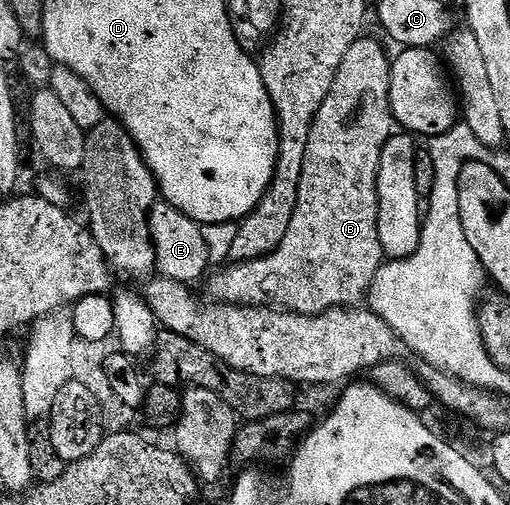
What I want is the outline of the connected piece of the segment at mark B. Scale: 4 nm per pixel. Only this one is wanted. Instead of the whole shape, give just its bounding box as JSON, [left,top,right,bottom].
[207,37,397,315]

